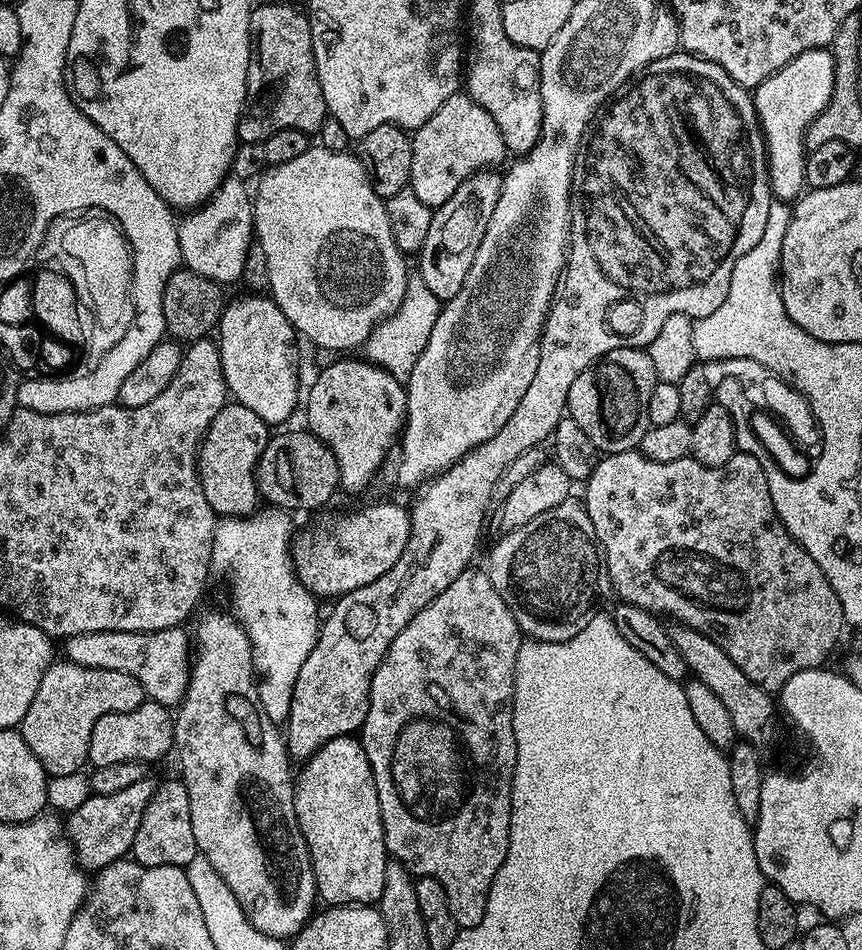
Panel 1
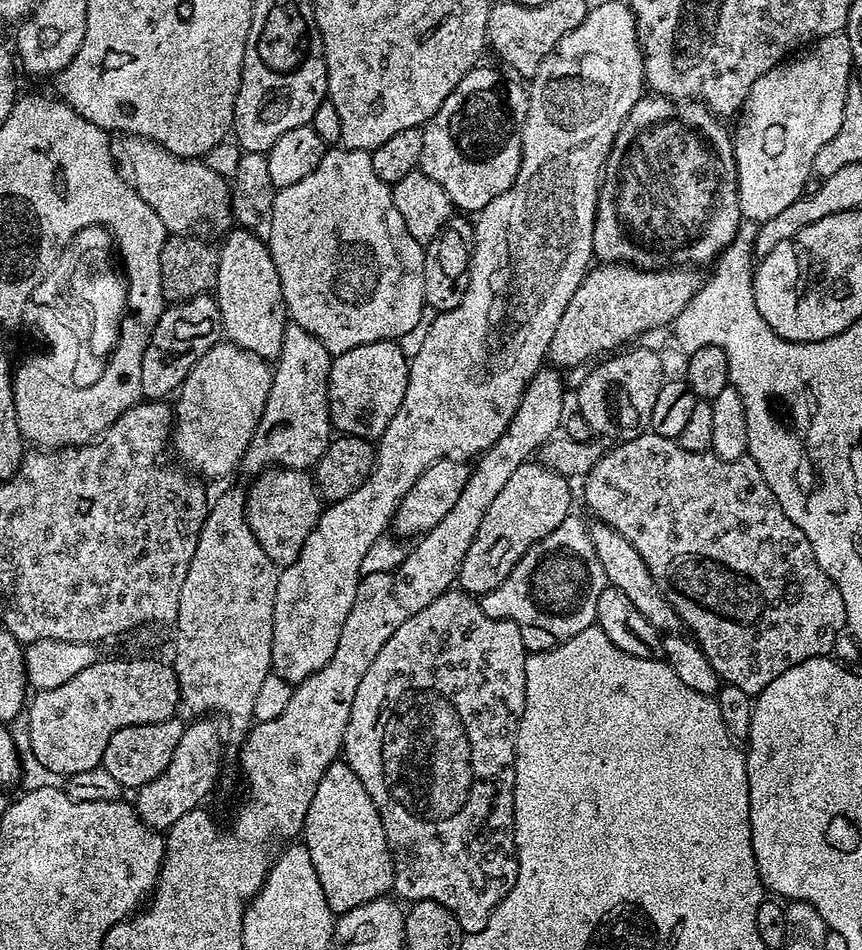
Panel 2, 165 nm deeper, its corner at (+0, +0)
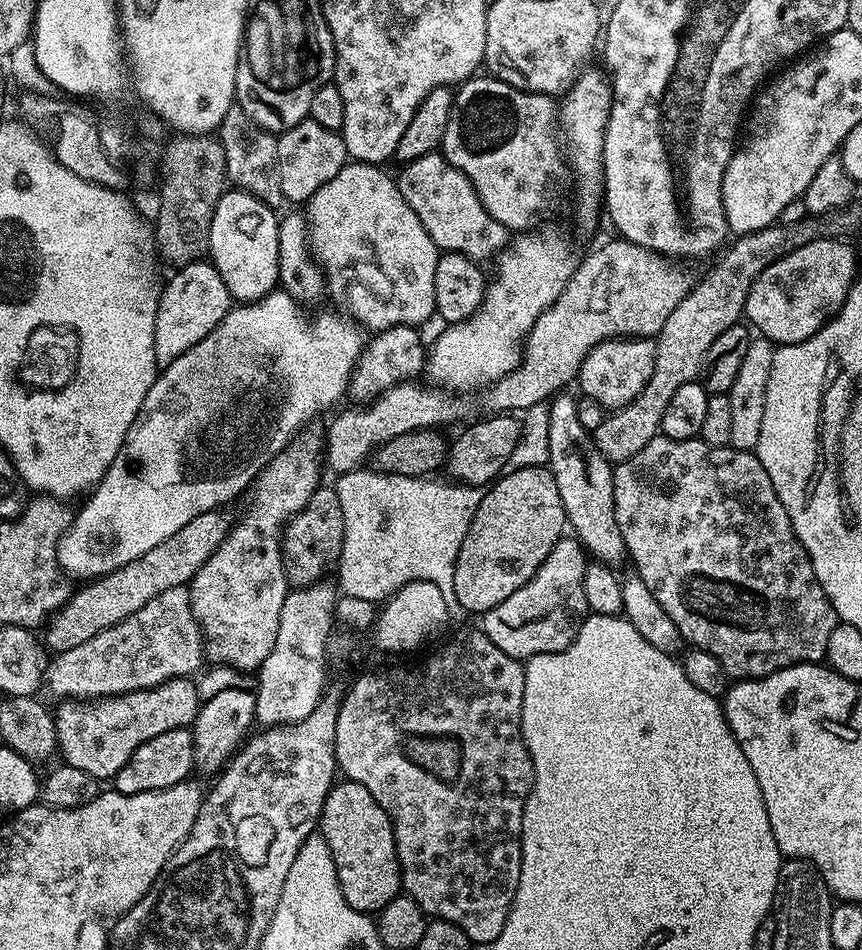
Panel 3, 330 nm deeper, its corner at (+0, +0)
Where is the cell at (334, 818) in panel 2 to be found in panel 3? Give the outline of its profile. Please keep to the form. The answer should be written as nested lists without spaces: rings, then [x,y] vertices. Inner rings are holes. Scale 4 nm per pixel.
[[[347,778],[333,783],[332,789],[326,794],[326,802],[322,806],[318,830],[322,838],[326,838],[326,846],[330,846],[342,898],[346,898],[346,902],[354,910],[378,914],[394,897],[401,895],[400,863],[396,853],[392,823],[386,810],[382,810],[378,802],[374,802],[374,797],[370,795],[370,790],[366,790],[366,786]]]

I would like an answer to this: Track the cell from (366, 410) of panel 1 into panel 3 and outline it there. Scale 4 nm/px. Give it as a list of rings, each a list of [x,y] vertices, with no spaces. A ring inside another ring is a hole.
[[[411,324],[402,326],[390,326],[381,332],[375,333],[365,343],[364,353],[348,379],[349,397],[353,396],[356,402],[371,402],[376,400],[383,392],[394,386],[411,381],[425,371],[426,368],[426,344],[420,341],[419,327]]]

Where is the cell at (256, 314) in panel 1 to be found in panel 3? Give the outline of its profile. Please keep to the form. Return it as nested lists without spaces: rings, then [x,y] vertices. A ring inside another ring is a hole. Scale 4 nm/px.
[[[228,190],[221,196],[210,222],[208,256],[218,274],[222,274],[222,282],[226,282],[226,290],[230,290],[233,301],[261,300],[277,291],[280,283],[279,229],[277,213],[250,193]]]

